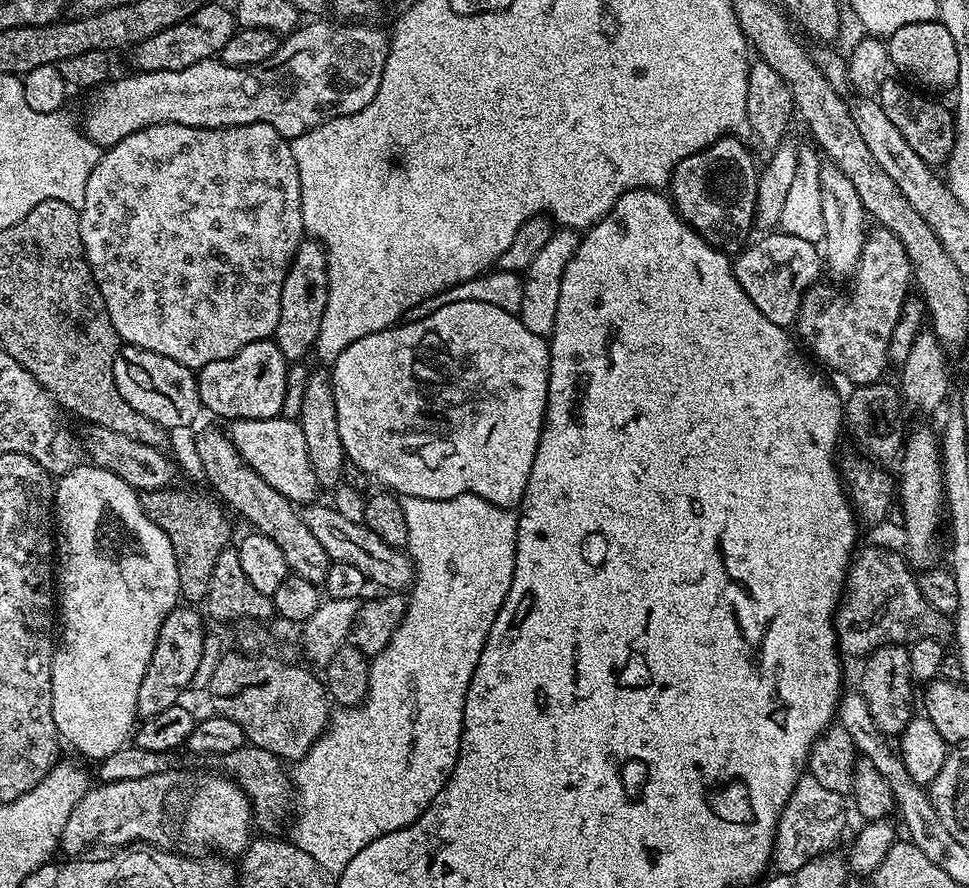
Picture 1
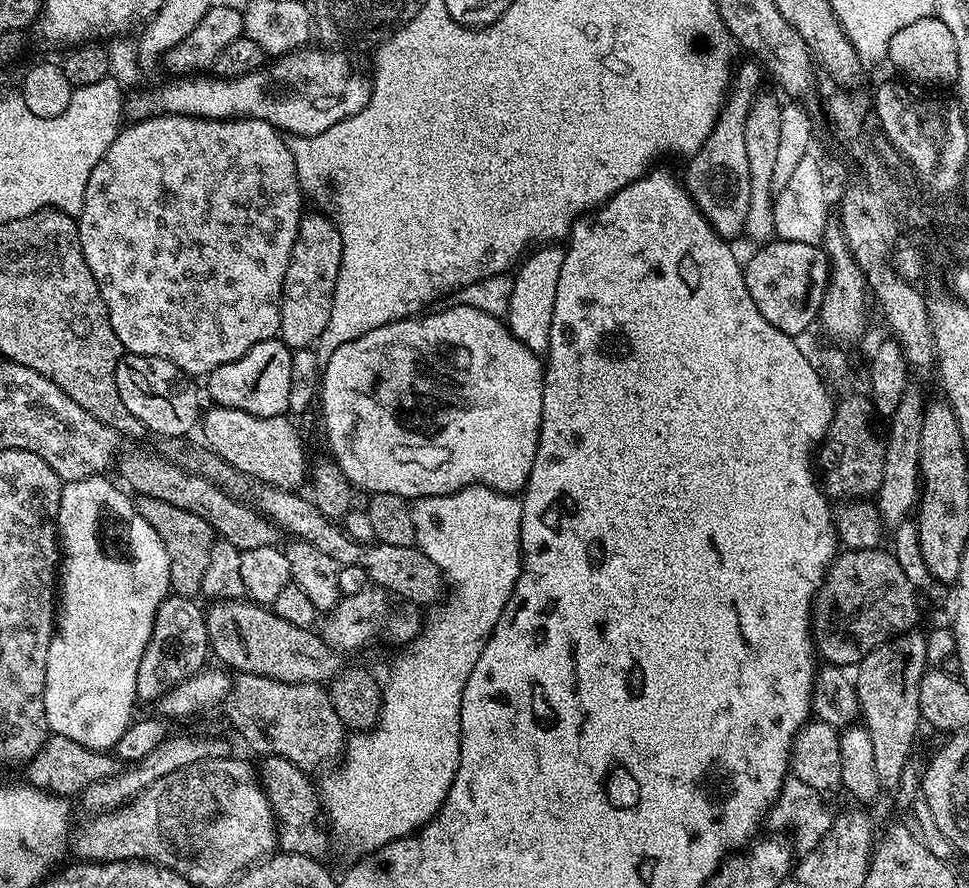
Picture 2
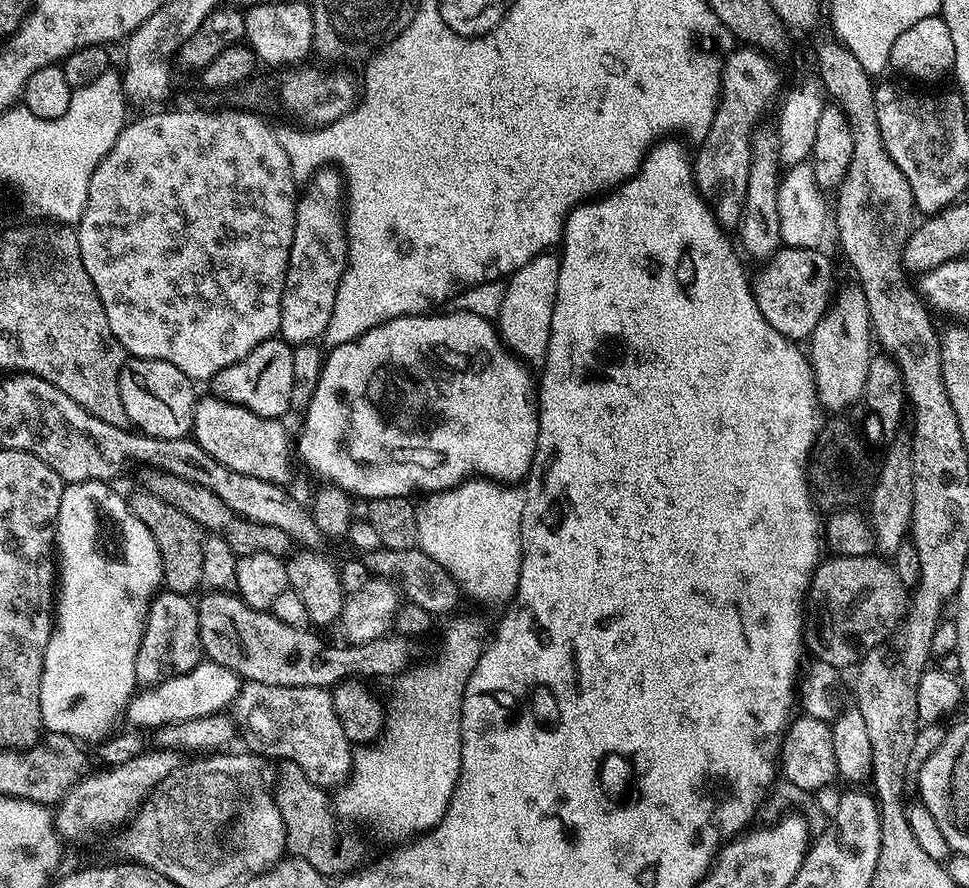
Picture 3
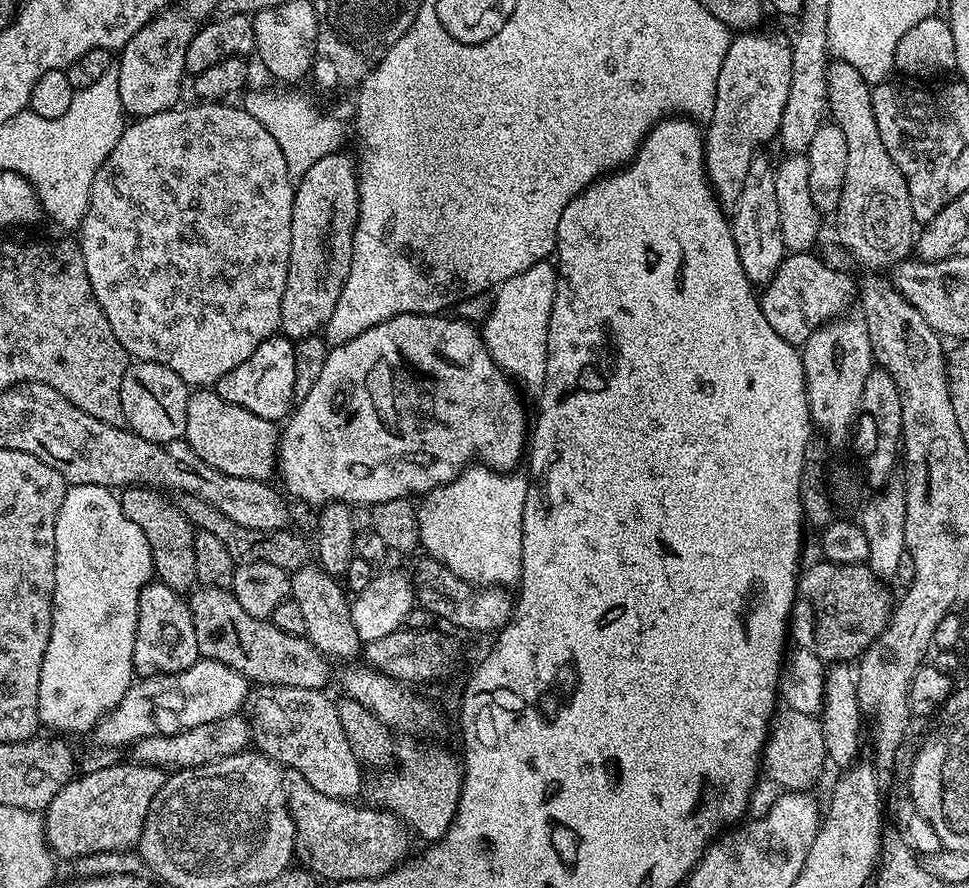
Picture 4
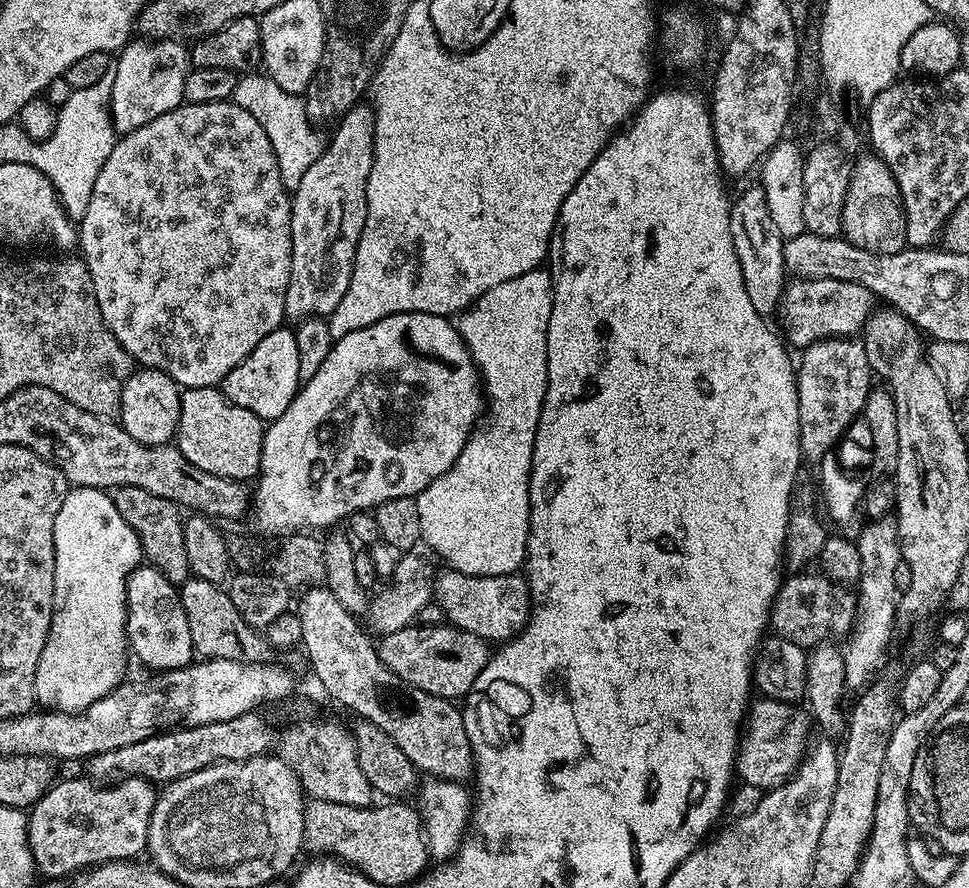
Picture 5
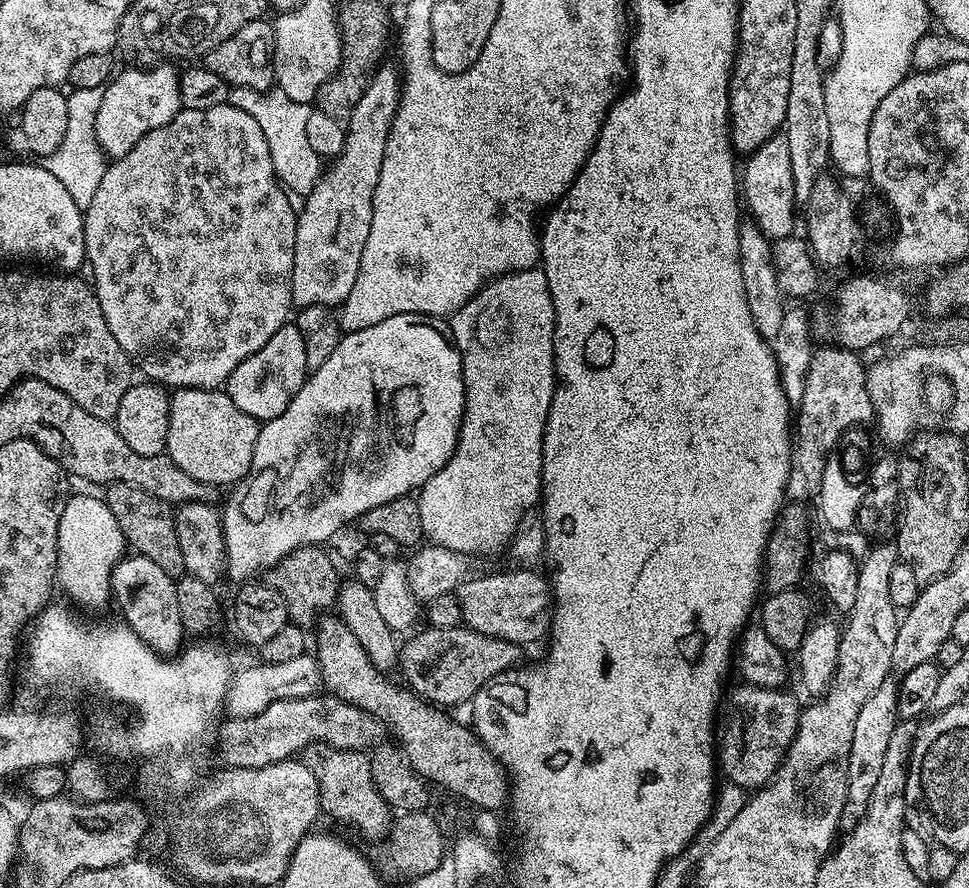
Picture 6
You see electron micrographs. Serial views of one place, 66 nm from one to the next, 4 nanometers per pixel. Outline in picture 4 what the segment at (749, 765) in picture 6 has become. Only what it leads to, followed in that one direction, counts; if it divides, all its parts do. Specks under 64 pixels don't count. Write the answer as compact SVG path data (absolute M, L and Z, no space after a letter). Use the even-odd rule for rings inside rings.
M784 708L775 713L770 724L770 735L764 741L762 772L780 790L808 790L820 776L828 760L822 726L816 716L798 714L798 710Z

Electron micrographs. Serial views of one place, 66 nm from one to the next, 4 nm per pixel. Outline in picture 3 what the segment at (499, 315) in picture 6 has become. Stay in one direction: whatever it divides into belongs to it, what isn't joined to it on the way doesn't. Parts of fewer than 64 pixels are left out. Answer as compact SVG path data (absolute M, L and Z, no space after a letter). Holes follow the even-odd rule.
M541 254L535 256L517 272L512 273L507 281L498 319L498 336L503 347L509 353L519 357L521 361L536 360L536 362L540 362L548 355L550 318L556 301L559 269L559 255ZM469 478L454 488L433 492L416 504L418 518L418 545L421 552L430 554L447 572L455 575L457 584L465 593L484 598L511 601L516 594L522 566L522 510L524 494L519 487L509 486L487 478Z

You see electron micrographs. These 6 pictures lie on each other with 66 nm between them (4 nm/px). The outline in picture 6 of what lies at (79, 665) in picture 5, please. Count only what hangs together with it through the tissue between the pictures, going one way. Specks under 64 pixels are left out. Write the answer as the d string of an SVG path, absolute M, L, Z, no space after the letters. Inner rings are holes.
M69 495L62 510L62 518L58 522L56 578L59 591L61 588L77 609L104 608L110 604L113 599L111 572L125 552L124 535L114 514L110 514L107 499Z

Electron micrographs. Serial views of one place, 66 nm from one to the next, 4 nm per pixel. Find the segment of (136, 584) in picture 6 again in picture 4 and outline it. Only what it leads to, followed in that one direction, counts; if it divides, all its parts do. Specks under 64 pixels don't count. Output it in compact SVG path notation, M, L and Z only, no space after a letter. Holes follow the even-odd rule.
M160 581L148 583L140 591L136 623L133 671L139 677L159 676L167 668L188 667L200 658L194 633L193 615L181 593L172 591Z

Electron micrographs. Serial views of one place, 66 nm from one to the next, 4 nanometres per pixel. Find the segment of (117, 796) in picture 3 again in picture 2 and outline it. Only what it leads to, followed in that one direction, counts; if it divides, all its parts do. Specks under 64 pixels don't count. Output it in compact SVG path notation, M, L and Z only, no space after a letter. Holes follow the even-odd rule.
M169 735L166 740L150 754L141 760L125 767L117 776L111 776L105 780L98 780L95 784L84 789L82 799L84 799L85 813L99 814L105 810L111 810L121 804L127 804L146 786L158 782L158 778L166 778L166 774L174 774L174 770L182 770L194 762L203 760L217 760L218 758L229 758L233 755L232 744L228 740L223 740L220 736L174 736Z

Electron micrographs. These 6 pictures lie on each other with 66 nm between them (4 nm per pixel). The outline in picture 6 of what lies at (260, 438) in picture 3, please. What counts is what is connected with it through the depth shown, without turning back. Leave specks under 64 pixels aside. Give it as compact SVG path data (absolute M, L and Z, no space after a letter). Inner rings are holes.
M177 388L170 396L170 426L166 434L166 455L203 484L235 486L254 468L254 442L260 424L238 410L227 391L214 388Z

